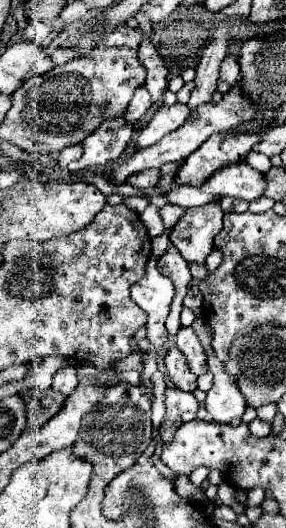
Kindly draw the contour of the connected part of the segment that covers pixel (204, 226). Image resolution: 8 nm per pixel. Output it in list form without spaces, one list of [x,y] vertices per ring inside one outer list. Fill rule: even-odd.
[[[219,197],[201,207],[191,207],[171,229],[169,239],[187,261],[203,263],[213,249],[213,239],[221,231],[223,211]]]

